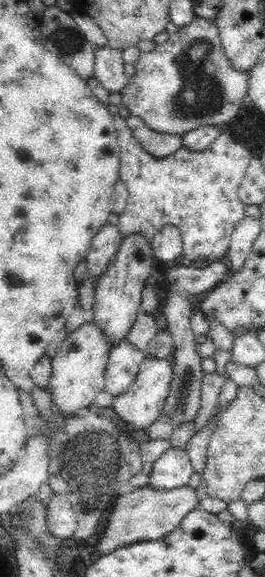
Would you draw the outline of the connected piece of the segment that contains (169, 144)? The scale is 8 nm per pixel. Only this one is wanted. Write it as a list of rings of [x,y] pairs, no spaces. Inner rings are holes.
[[[134,115],[128,116],[125,120],[140,145],[154,157],[168,157],[183,146],[183,136],[179,133],[158,133]]]

